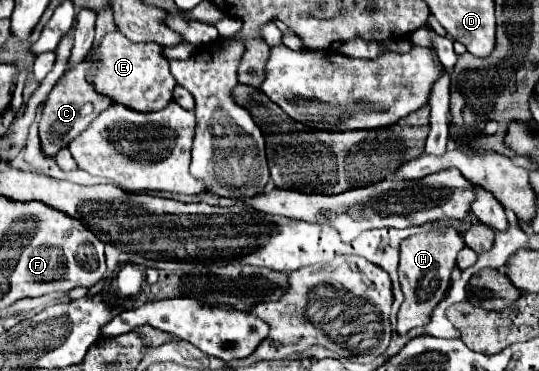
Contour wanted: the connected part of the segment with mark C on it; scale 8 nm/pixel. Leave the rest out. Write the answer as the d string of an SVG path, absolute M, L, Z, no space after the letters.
M87 58L79 62L79 66L75 66L73 70L61 76L61 80L55 84L49 98L45 100L43 116L39 120L39 140L41 140L41 150L45 156L57 156L61 148L69 146L69 142L75 140L97 118L97 114L101 114L107 106L111 106L111 100L103 94L97 94L91 88L91 84L85 80L87 72L93 70L93 66L95 64Z

